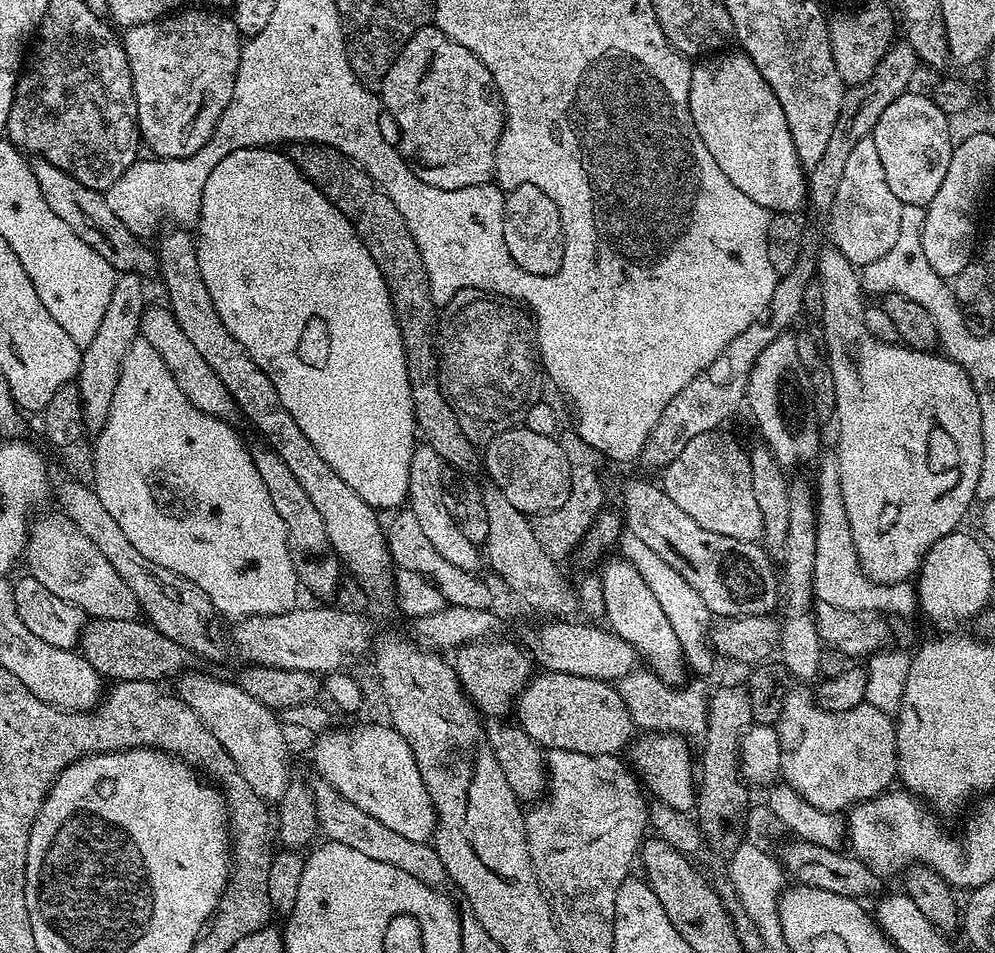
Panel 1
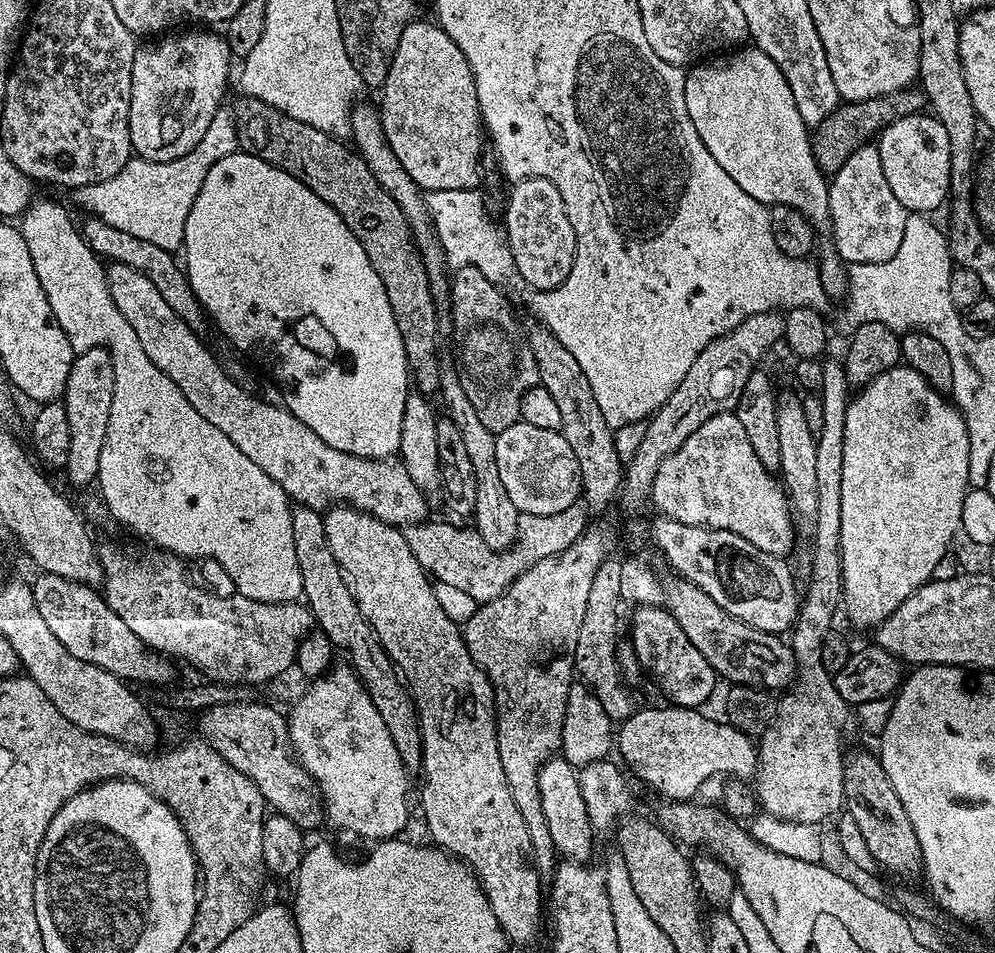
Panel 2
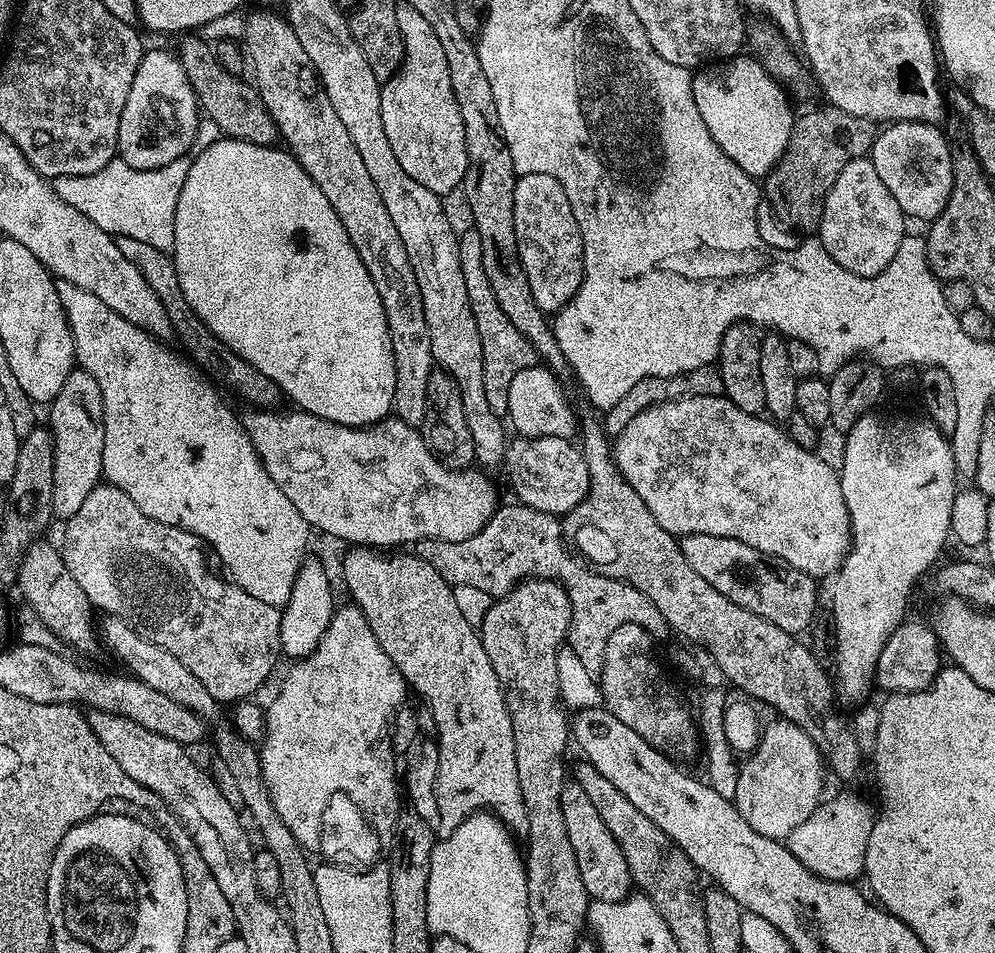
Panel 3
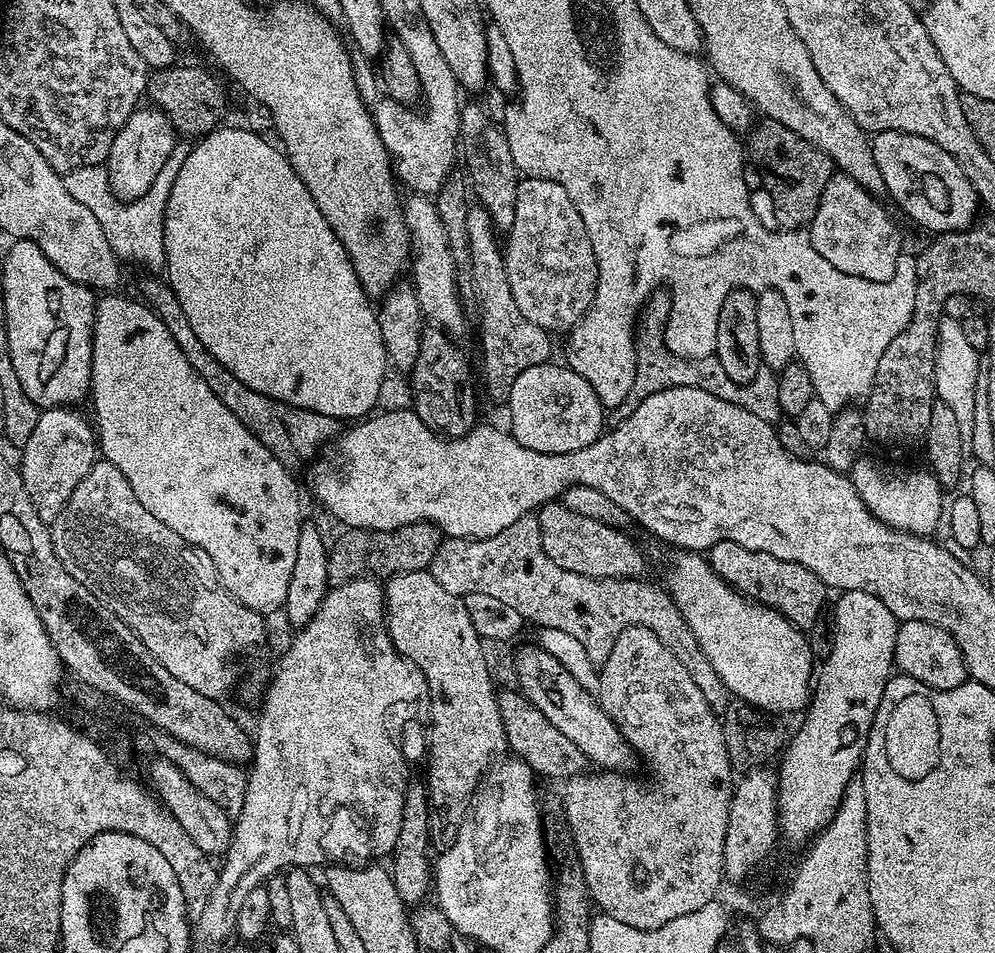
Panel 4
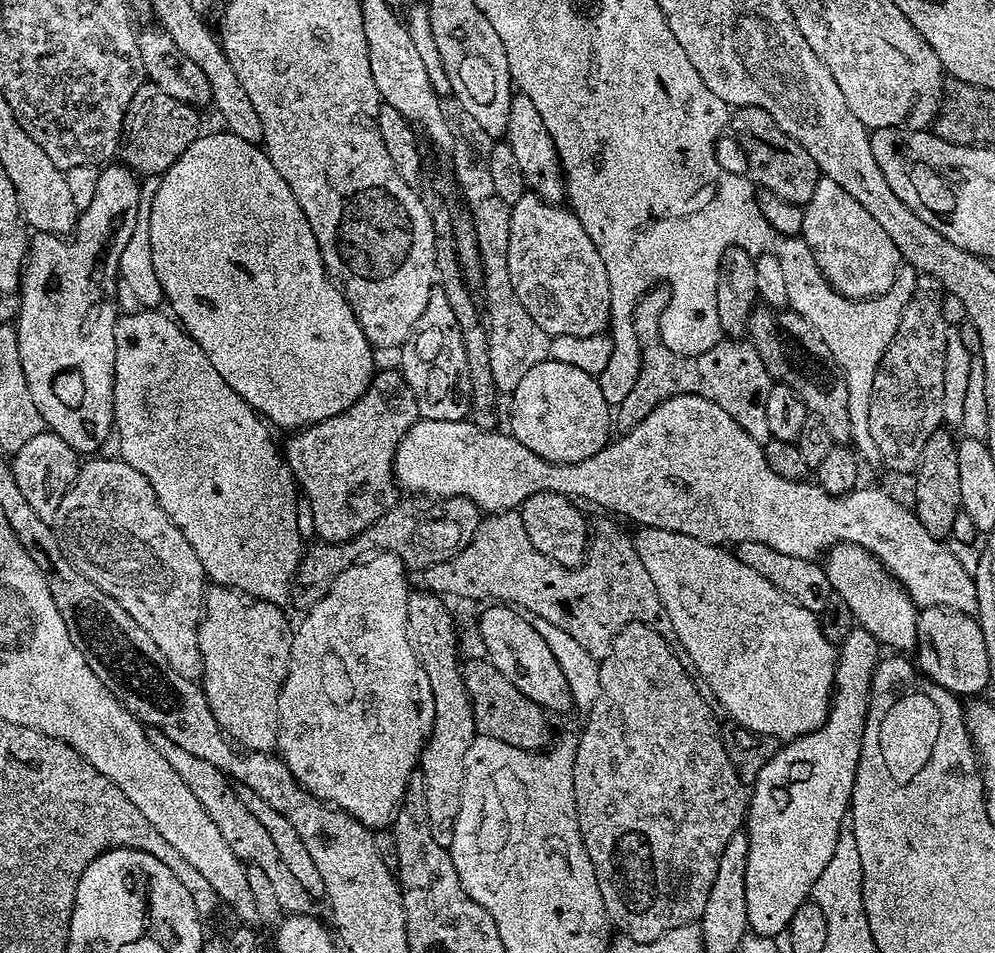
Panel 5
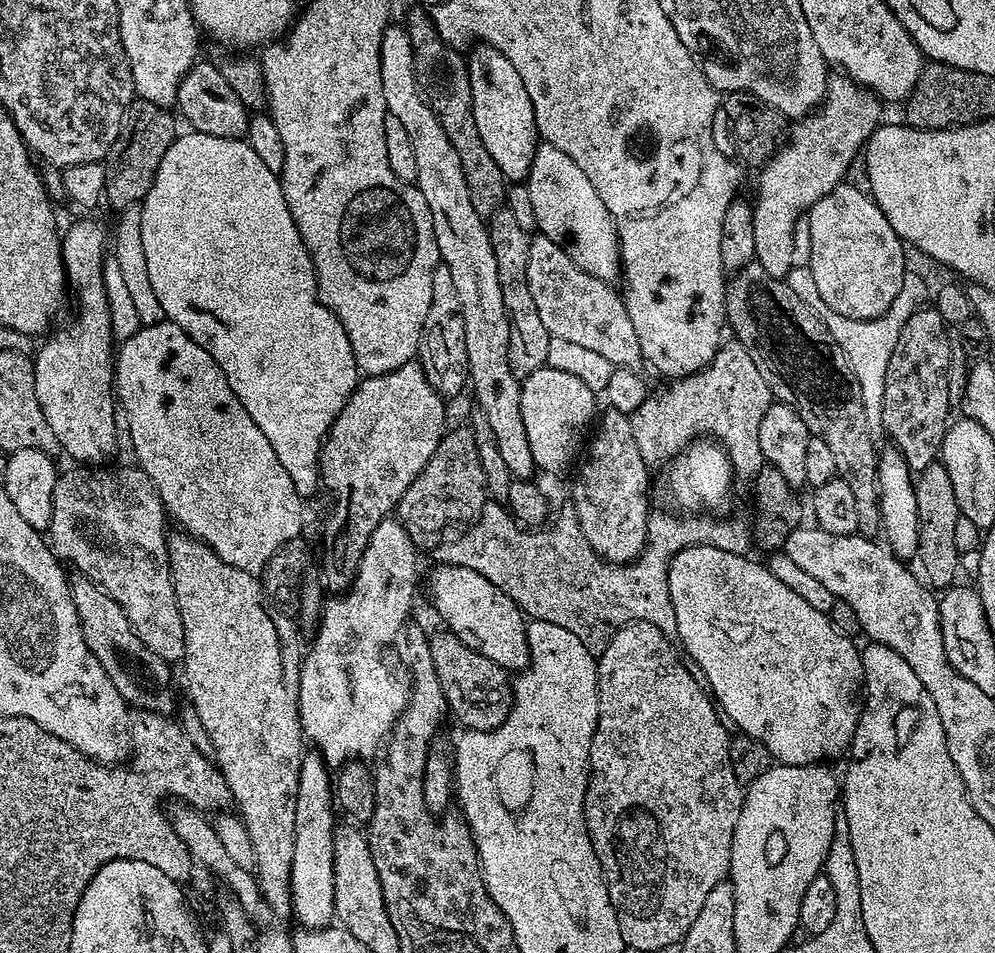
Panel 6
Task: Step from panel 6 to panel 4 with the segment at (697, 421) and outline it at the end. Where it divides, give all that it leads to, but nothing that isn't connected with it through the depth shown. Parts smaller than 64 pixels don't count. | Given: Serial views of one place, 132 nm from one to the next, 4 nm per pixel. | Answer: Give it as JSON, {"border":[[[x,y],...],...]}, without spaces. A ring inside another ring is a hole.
{"border":[[[657,290],[648,297],[643,308],[640,309],[634,325],[634,351],[636,354],[636,369],[630,390],[626,398],[617,408],[611,409],[610,420],[613,425],[618,425],[623,420],[628,420],[642,402],[650,394],[658,394],[658,390],[677,388],[678,386],[694,386],[722,398],[726,402],[734,402],[750,414],[758,414],[762,422],[776,426],[781,423],[782,413],[778,406],[778,376],[773,369],[761,367],[761,370],[748,384],[739,384],[722,370],[722,362],[715,355],[703,356],[687,360],[668,349],[664,341],[664,330],[668,327],[668,313],[670,311],[670,296],[667,291]]]}

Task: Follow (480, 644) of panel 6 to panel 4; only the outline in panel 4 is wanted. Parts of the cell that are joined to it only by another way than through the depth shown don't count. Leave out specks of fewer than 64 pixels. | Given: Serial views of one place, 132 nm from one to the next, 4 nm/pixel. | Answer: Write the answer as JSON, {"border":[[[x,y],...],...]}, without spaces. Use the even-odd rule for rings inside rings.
{"border":[[[532,642],[525,648],[520,648],[516,652],[516,680],[519,691],[524,693],[524,697],[554,726],[558,726],[559,732],[566,734],[578,750],[588,757],[589,761],[597,769],[621,774],[631,773],[632,767],[638,764],[638,757],[632,751],[631,746],[626,742],[626,738],[618,730],[618,726],[612,719],[604,713],[604,707],[593,693],[588,692],[554,654],[550,654],[545,648],[541,648],[539,643]]]}

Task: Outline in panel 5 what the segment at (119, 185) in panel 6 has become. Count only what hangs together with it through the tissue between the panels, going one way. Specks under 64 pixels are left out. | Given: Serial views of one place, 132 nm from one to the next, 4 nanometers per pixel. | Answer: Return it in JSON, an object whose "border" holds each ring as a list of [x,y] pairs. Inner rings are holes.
{"border":[[[145,83],[134,90],[124,119],[124,134],[118,149],[125,168],[137,177],[159,177],[181,157],[182,153],[202,134],[201,113],[186,103],[165,94],[154,83]]]}

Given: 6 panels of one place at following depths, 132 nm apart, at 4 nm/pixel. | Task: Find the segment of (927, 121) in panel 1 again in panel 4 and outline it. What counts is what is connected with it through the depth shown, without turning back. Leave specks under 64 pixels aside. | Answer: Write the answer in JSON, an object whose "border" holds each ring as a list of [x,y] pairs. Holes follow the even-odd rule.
{"border":[[[886,130],[875,133],[871,137],[872,153],[874,162],[878,162],[878,170],[882,170],[884,187],[887,195],[892,195],[896,199],[896,204],[913,220],[916,224],[921,224],[924,228],[929,228],[932,234],[941,232],[958,232],[961,228],[969,227],[976,216],[978,210],[978,199],[974,186],[970,184],[970,178],[958,166],[958,162],[942,146],[922,138],[918,134],[909,132],[899,132],[898,130]]]}

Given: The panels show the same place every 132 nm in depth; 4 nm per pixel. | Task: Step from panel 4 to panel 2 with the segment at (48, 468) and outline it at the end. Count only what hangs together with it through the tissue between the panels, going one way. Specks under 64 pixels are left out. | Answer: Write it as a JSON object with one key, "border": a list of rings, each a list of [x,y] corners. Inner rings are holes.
{"border":[[[91,348],[79,353],[72,361],[70,378],[64,387],[62,403],[70,418],[70,454],[66,465],[72,484],[92,484],[98,474],[98,458],[102,442],[106,442],[106,426],[110,402],[114,398],[114,362],[106,348]]]}

